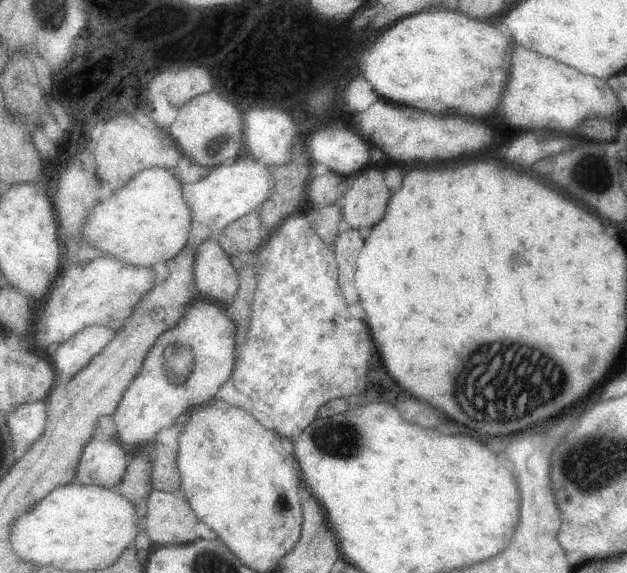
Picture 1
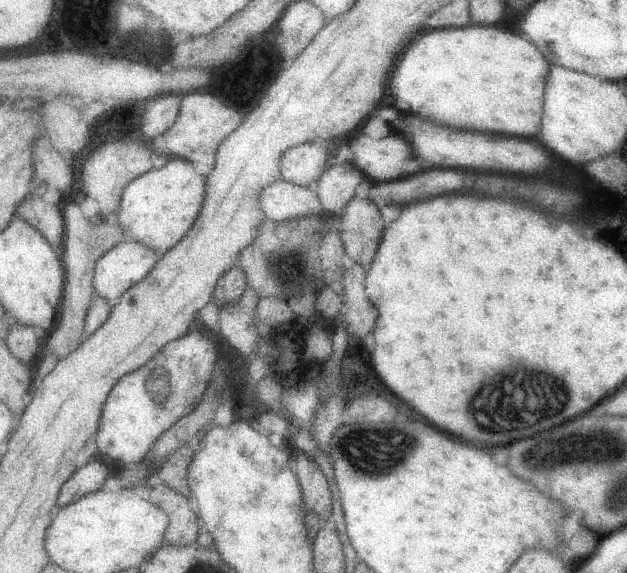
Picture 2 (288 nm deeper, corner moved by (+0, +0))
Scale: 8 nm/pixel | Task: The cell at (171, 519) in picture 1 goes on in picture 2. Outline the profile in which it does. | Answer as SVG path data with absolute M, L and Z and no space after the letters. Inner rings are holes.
M157 482L153 490L147 494L147 498L151 504L159 506L165 514L169 514L171 524L169 524L169 532L165 534L167 544L173 546L197 544L203 522L191 498L179 494L177 490L173 490L163 482Z

